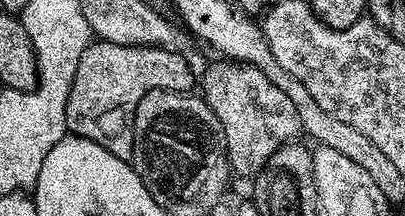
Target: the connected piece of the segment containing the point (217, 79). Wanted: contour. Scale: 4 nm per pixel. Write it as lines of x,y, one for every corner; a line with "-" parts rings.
219,59
216,65
211,65
201,73
201,96
207,106
217,115
217,119
223,128
225,143
227,144
227,159
232,170
235,169
241,176
250,178
259,172
261,168
261,156
270,155
288,140
290,133
299,133
299,117
295,113
294,105
286,97
281,87
271,83
257,66
244,63
236,63
230,59

